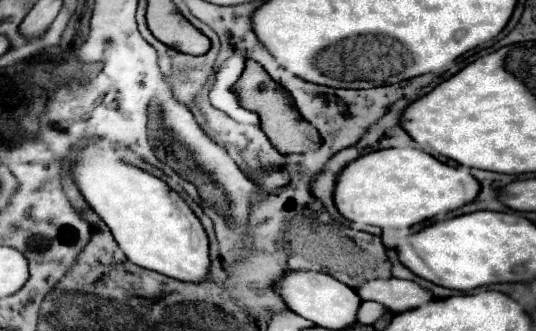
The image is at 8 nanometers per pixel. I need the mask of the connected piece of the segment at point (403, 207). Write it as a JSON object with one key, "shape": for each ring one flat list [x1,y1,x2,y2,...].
{"shape":[[388,148,368,152,368,156,360,156,360,160,352,160,352,164,344,168,334,184,334,204,344,218,358,224,410,228,472,202,478,190,480,184,466,166,452,168,418,148]]}

